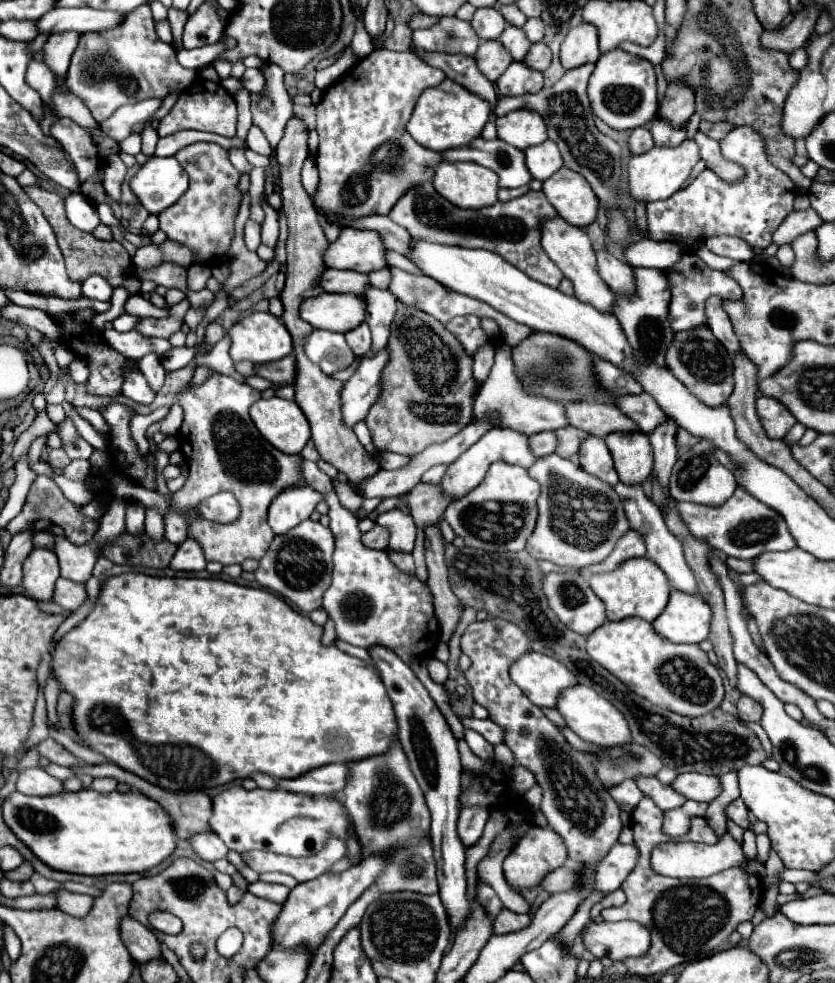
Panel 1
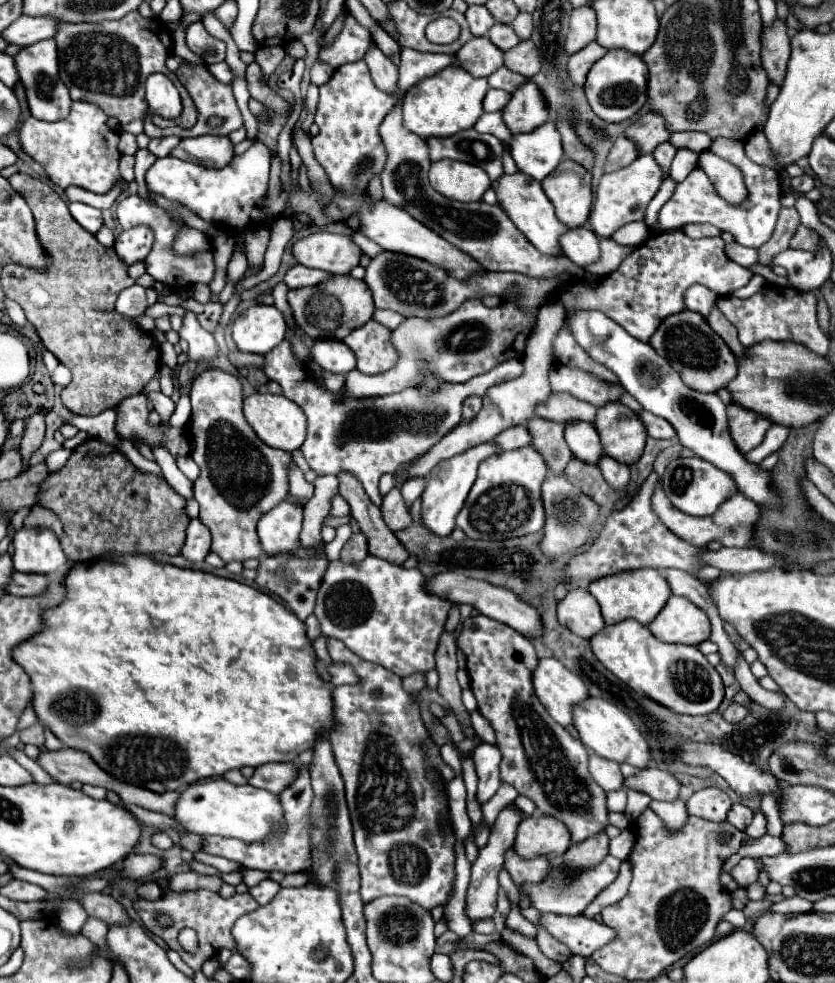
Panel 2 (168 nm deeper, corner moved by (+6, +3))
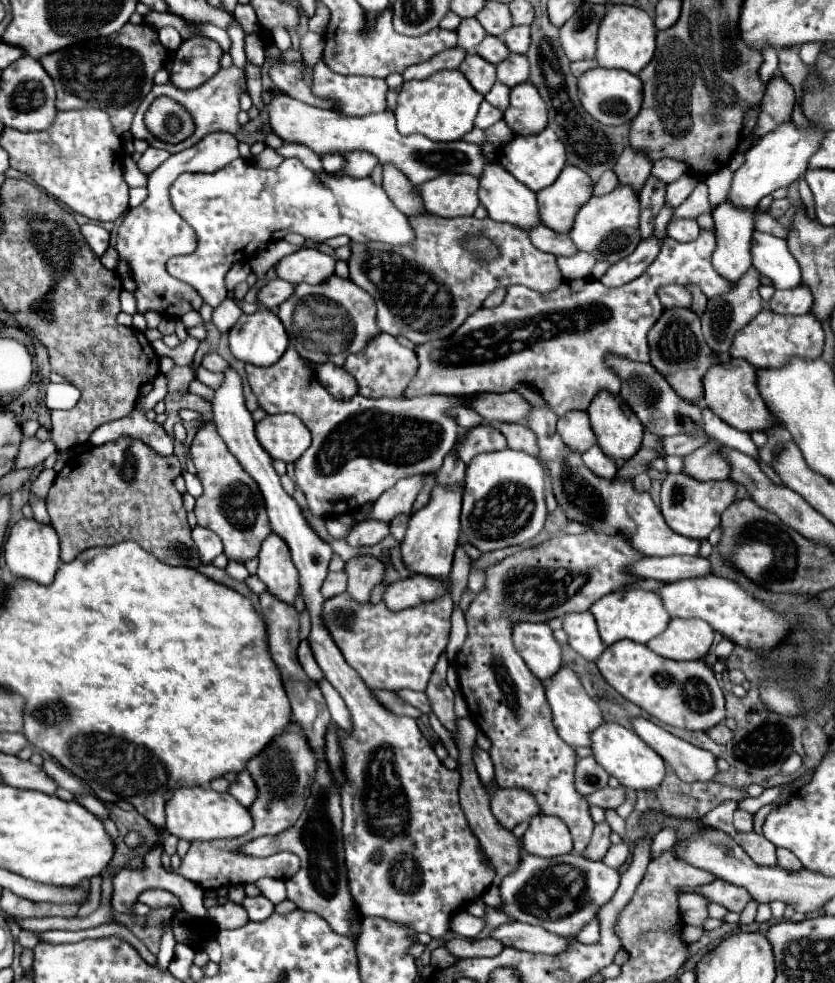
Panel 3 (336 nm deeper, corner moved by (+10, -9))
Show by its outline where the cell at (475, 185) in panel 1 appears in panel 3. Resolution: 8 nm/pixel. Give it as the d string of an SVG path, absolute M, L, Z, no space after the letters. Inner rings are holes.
M447 173L421 185L427 211L439 217L473 215L479 207L479 179L473 175Z

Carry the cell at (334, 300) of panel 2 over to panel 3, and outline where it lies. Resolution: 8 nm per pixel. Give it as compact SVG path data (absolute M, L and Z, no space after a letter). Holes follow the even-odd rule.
M337 275L319 285L299 283L295 293L277 307L277 315L285 325L289 341L301 357L313 363L333 361L337 365L343 365L349 353L361 351L365 343L379 333L375 325L375 313L373 297L355 283Z

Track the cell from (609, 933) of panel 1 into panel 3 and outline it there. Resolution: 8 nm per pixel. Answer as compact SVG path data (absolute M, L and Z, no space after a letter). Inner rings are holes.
M519 921L497 927L491 937L499 939L505 947L515 947L531 953L547 953L547 955L561 955L573 941L573 937L551 935L551 931L543 931L543 927Z

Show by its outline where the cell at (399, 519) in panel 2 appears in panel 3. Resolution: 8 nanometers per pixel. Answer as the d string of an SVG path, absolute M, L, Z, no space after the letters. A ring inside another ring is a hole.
M375 519L357 523L351 533L347 535L347 543L353 547L363 547L363 545L375 545L383 541L389 535L389 525L387 523L375 523Z

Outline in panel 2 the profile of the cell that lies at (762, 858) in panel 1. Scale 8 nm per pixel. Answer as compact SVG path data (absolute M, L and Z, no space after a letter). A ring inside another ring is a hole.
M761 809L755 811L755 817L753 817L753 823L745 829L751 837L763 837L767 833L767 819L765 819L765 813Z

